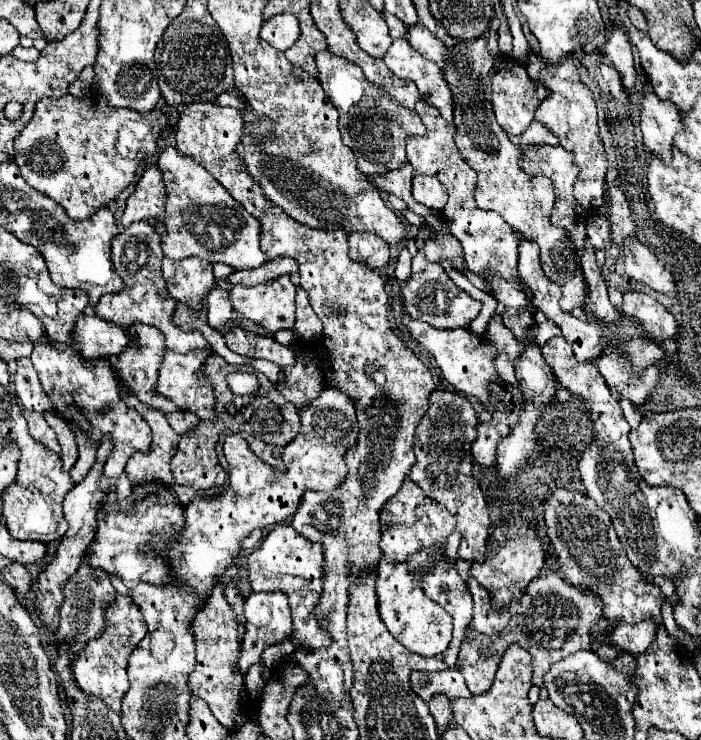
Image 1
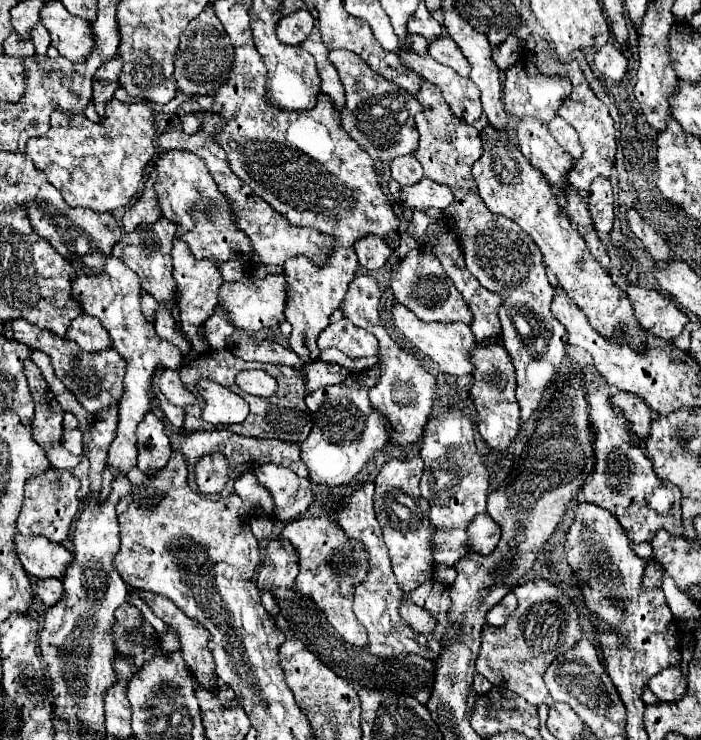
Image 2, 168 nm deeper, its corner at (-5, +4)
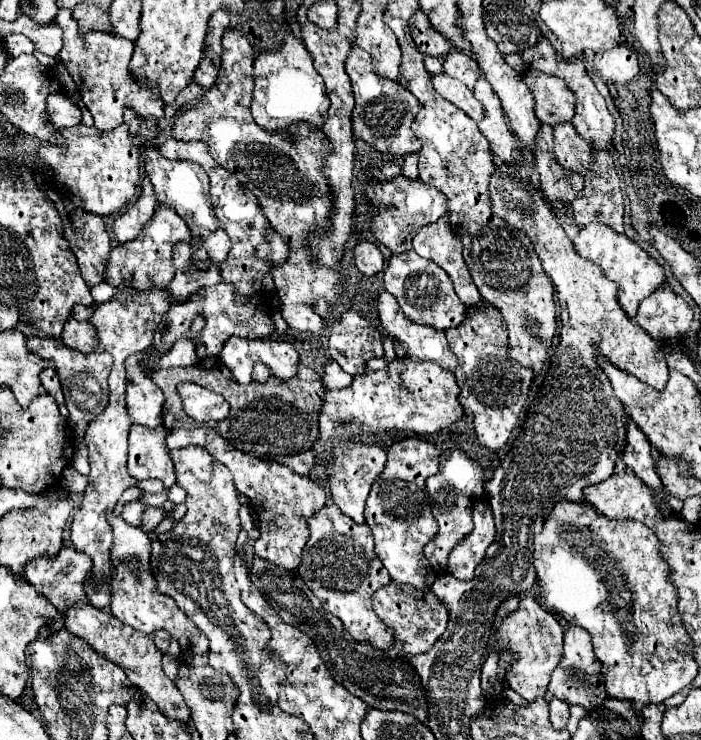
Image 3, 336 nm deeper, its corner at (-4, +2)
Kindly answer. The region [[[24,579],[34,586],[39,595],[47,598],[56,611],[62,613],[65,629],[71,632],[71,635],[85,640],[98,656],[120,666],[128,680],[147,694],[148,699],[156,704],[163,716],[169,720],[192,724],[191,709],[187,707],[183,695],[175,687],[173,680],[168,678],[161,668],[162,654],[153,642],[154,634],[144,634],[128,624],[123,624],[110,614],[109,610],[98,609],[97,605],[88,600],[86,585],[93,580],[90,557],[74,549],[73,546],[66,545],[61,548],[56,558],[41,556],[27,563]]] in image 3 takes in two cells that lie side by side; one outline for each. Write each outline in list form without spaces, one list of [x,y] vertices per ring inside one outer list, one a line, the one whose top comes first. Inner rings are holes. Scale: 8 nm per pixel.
[[[73,546],[62,547],[56,558],[41,556],[31,560],[25,566],[24,579],[27,579],[36,592],[47,598],[60,613],[65,613],[68,608],[72,608],[79,602],[91,602],[87,597],[86,585],[93,580],[92,560]]]
[[[79,602],[68,608],[62,616],[65,620],[65,629],[71,632],[71,635],[85,640],[98,656],[120,666],[128,680],[147,694],[148,699],[156,704],[163,716],[168,717],[169,720],[192,724],[191,709],[187,707],[183,695],[175,687],[173,680],[168,678],[161,668],[162,654],[153,642],[154,634],[144,634],[128,624],[123,624],[121,620],[110,614],[109,610],[98,609],[93,602]]]

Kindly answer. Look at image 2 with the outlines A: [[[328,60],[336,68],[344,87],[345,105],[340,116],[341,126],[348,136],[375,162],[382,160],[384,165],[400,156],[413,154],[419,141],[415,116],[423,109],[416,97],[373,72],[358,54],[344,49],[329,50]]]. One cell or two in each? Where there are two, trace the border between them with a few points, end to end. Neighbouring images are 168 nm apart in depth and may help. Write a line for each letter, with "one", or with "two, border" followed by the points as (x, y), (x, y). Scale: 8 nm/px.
A: one

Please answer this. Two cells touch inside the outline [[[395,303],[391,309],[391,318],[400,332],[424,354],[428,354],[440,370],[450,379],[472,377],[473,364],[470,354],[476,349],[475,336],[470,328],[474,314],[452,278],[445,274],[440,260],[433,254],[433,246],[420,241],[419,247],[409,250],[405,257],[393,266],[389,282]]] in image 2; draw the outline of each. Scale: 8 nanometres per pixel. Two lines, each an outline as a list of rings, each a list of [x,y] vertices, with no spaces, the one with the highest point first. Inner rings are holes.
[[[420,241],[419,247],[409,250],[405,257],[393,266],[389,282],[395,301],[406,306],[423,322],[457,322],[471,326],[474,314],[460,292],[456,289],[452,278],[445,274],[440,260],[433,254],[433,246]]]
[[[395,302],[391,309],[391,318],[400,332],[424,354],[428,354],[440,370],[446,372],[450,379],[472,377],[473,364],[470,363],[470,354],[476,349],[475,336],[470,328],[464,323],[457,322],[423,322],[419,320],[406,306]]]

